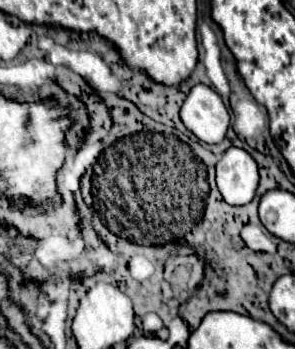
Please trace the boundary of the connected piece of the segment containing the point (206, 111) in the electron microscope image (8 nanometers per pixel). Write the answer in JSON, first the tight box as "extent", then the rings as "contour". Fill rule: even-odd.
{"extent":[181,84,231,144],"contour":[[[197,84],[183,102],[181,120],[199,140],[217,144],[225,138],[231,118],[221,96],[211,86]]]}

